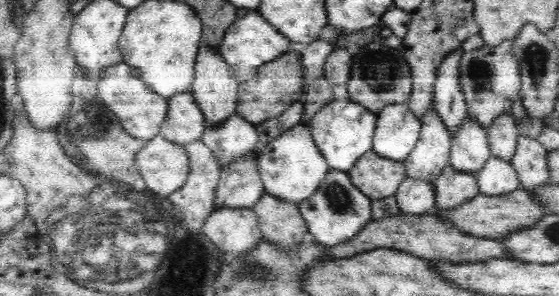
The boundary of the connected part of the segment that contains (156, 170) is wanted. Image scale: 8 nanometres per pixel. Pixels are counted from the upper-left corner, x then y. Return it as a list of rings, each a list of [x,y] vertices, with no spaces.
[[[157,134],[151,140],[144,141],[144,145],[136,154],[136,167],[147,184],[147,191],[157,196],[163,194],[165,198],[177,192],[185,184],[190,171],[189,161],[186,148],[183,145],[173,143],[161,134]]]

